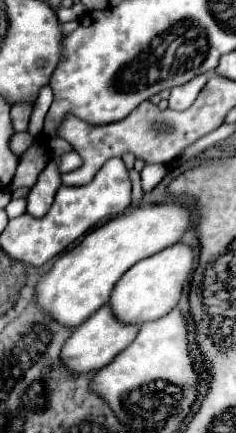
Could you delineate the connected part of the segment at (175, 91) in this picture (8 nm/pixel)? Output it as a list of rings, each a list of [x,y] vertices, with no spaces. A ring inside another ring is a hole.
[[[197,75],[189,83],[185,83],[181,87],[173,87],[171,89],[171,97],[169,97],[169,109],[183,111],[183,109],[191,107],[193,101],[195,101],[195,97],[199,95],[199,91],[205,87],[207,77],[209,75]]]

